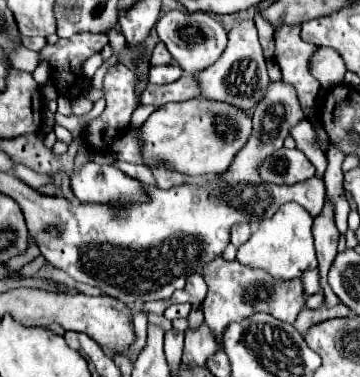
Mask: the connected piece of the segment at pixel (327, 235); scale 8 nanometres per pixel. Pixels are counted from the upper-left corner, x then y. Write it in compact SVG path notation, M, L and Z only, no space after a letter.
M325 199L323 211L315 217L313 223L313 237L315 237L315 249L317 249L317 259L319 259L319 271L321 271L321 291L325 295L325 305L333 307L337 305L337 295L327 283L327 271L337 255L337 241L339 241L339 231L333 221L333 203Z

